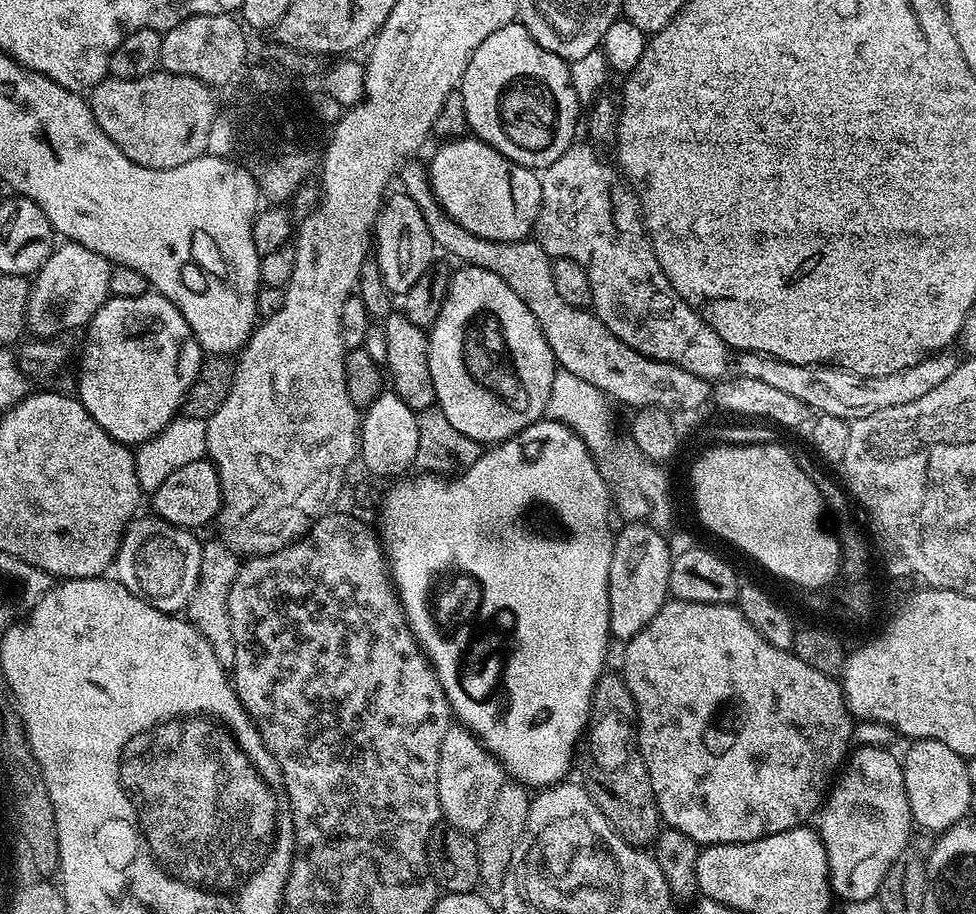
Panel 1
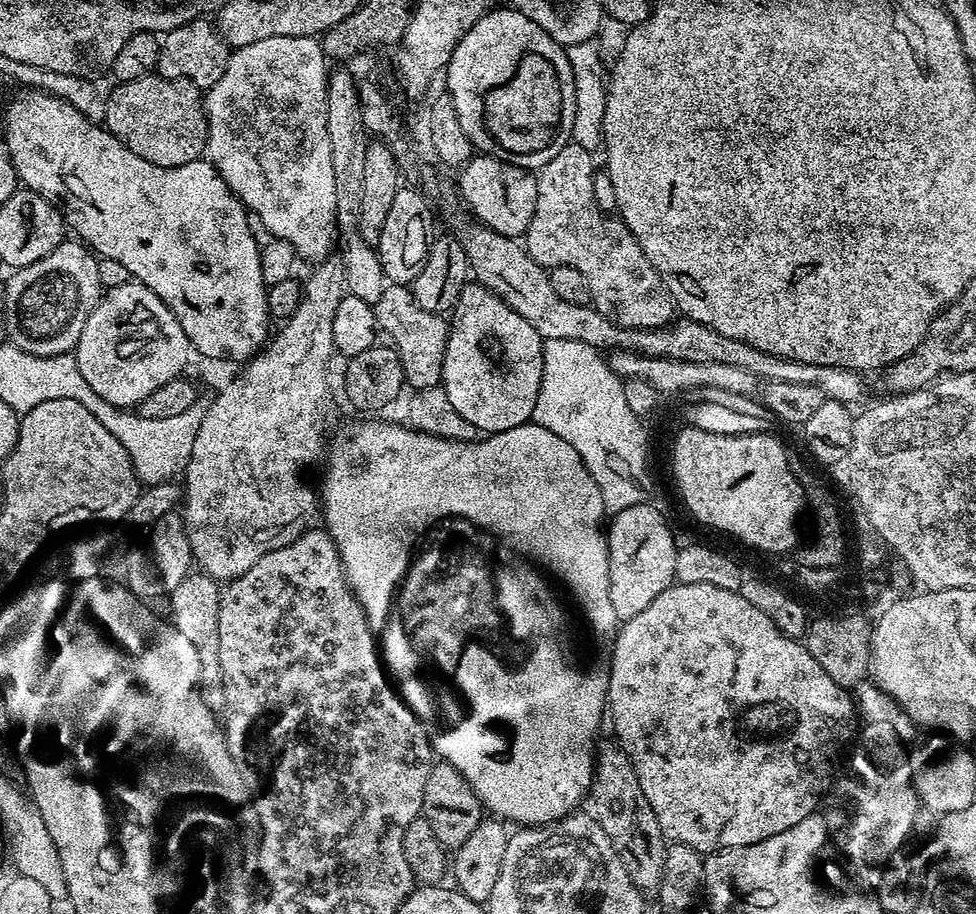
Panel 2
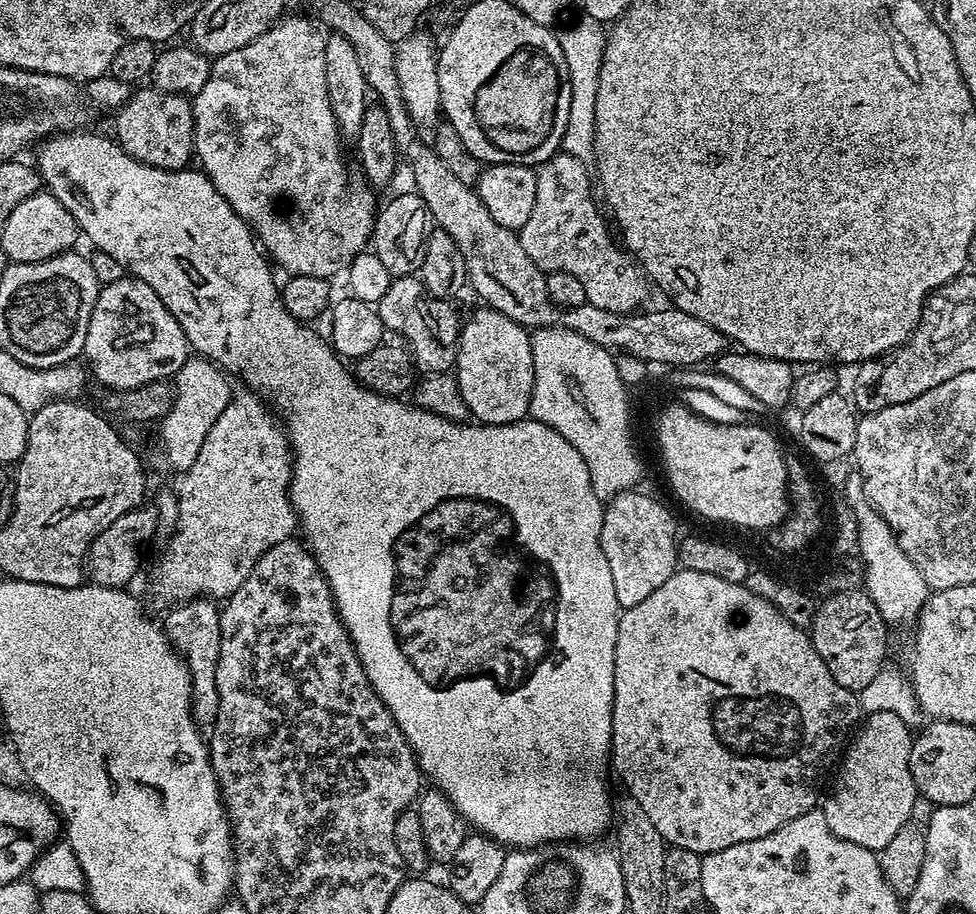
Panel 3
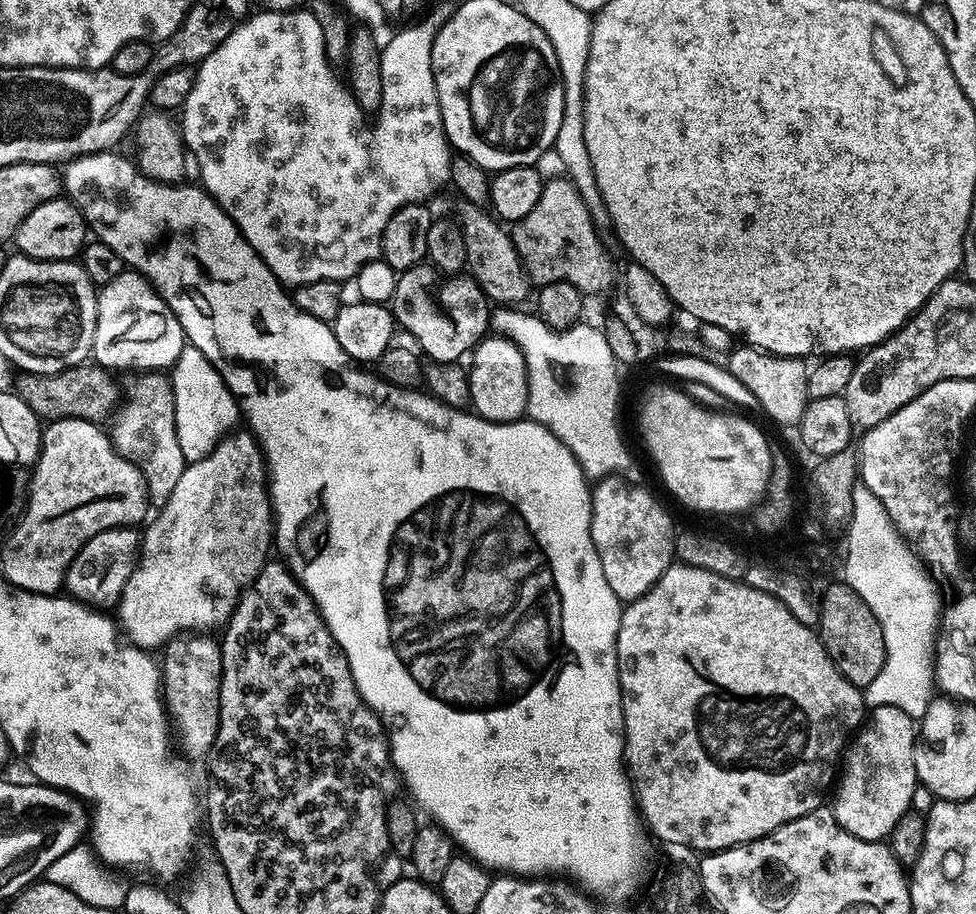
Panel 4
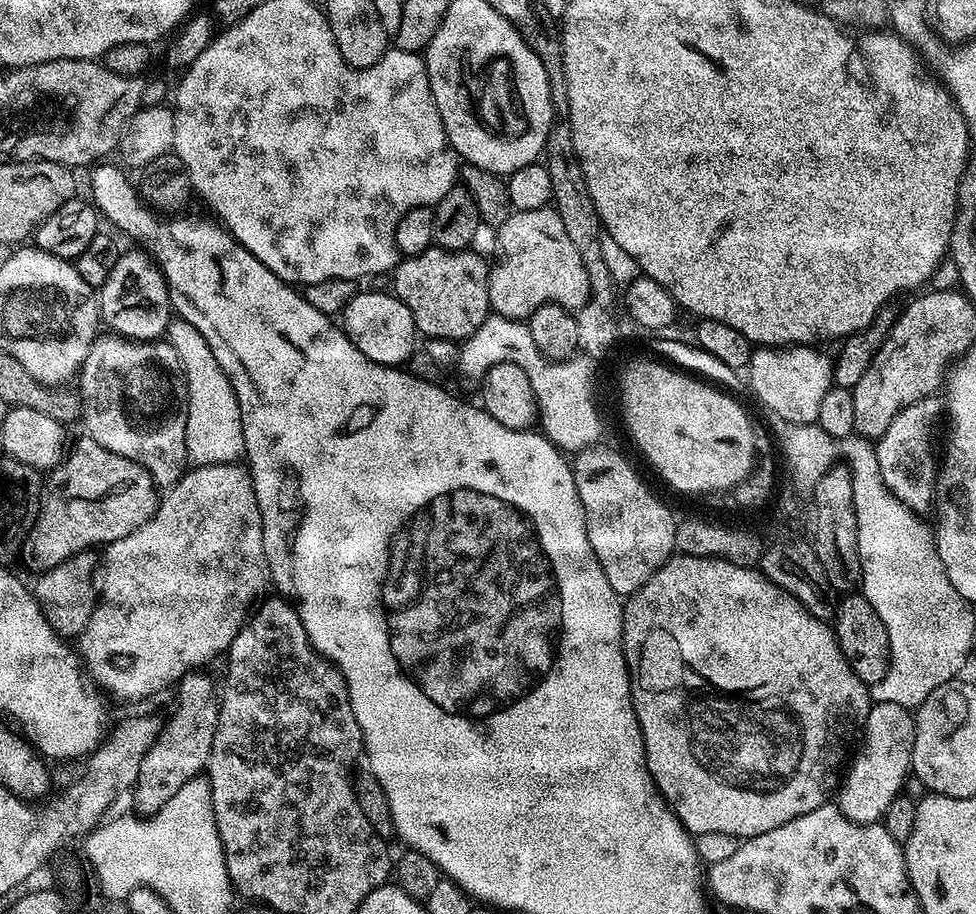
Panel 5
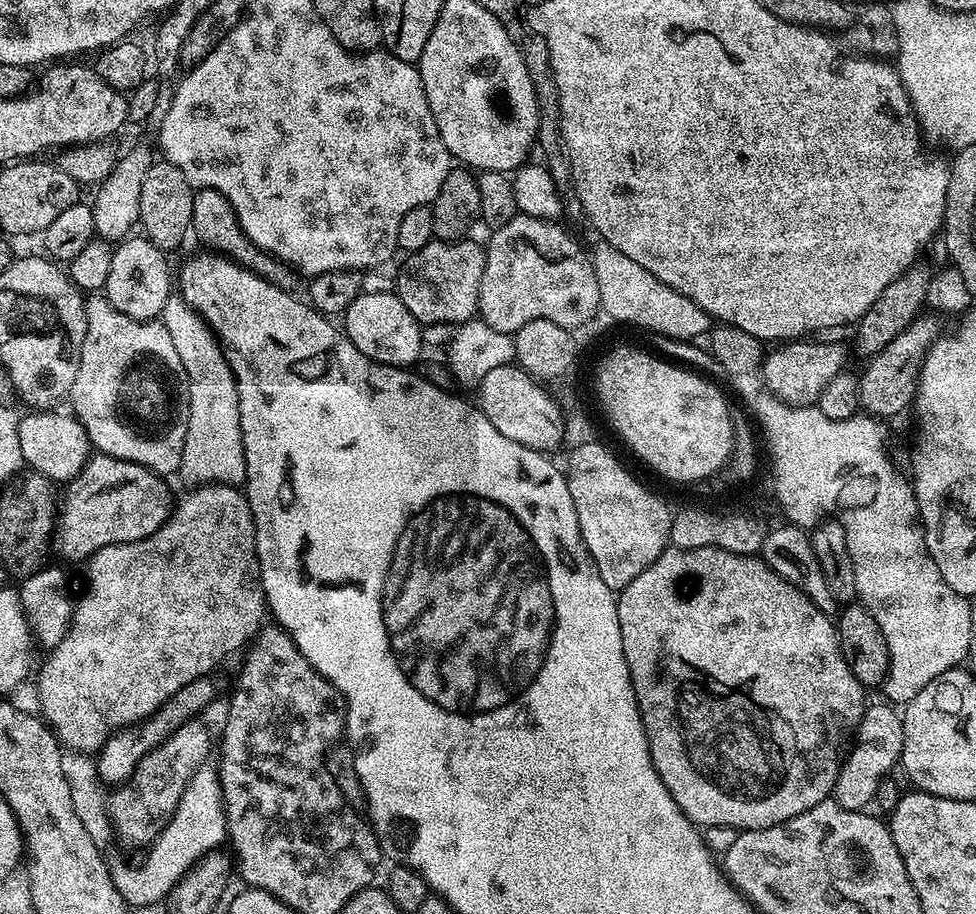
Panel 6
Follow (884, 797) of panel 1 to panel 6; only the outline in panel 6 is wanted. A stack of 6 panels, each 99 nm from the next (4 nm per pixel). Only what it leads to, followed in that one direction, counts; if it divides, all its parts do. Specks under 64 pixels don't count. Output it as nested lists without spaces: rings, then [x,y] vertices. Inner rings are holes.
[[[871,703],[865,709],[853,746],[841,763],[834,799],[846,810],[859,812],[867,809],[867,804],[876,800],[876,792],[881,782],[893,775],[892,767],[897,767],[900,761],[901,750],[904,748],[903,717],[893,705],[883,703]]]

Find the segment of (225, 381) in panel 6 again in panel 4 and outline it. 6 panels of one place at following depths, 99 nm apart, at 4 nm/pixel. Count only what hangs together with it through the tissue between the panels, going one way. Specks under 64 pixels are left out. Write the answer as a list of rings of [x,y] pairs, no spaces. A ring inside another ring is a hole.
[[[185,343],[182,354],[178,354],[170,369],[170,379],[174,390],[174,422],[178,446],[182,446],[185,461],[193,464],[206,458],[206,454],[213,452],[220,441],[237,427],[241,419],[240,405],[210,358],[206,358],[202,350],[190,343]]]

